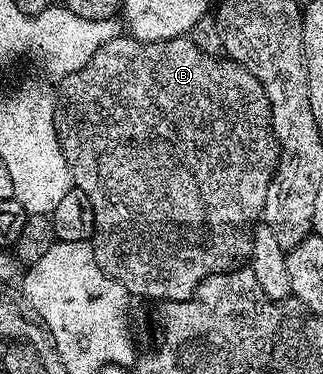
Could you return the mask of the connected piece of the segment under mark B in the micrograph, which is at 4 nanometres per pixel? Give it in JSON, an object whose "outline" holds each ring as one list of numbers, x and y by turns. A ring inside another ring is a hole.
{"outline":[[116,35,105,40,81,70,63,75,62,85,56,88,55,129,64,150,64,158,70,167,73,187,84,190,84,194,88,194,88,202,92,202,92,243,96,262,100,270,104,270,104,274,126,287,131,297,147,296,153,302,187,300,198,289,202,280,217,272,227,271,234,262,230,260,237,256,245,257,249,253,252,225,262,216,262,207,268,198,268,186,274,177,274,169,278,167,279,150,274,132,270,128,270,103,260,82,244,65,229,58,217,60,216,57,201,52,190,39,189,35,184,35,143,44,129,35]]}

